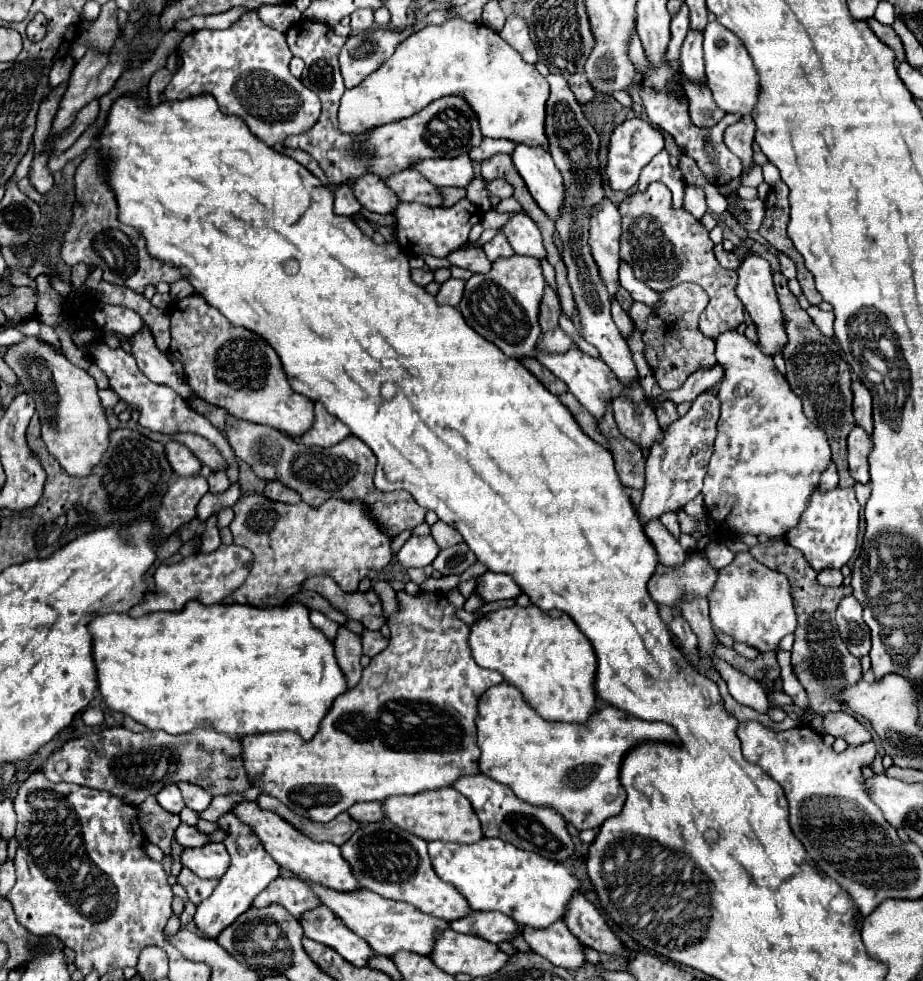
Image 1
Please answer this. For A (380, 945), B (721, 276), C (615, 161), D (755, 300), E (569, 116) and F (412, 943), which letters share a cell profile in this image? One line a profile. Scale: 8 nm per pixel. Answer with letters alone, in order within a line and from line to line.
A F
B
C
D
E

